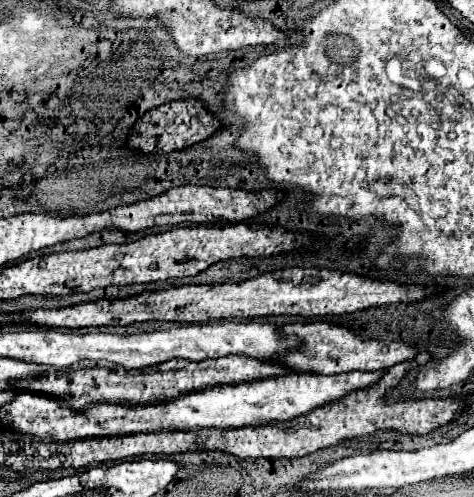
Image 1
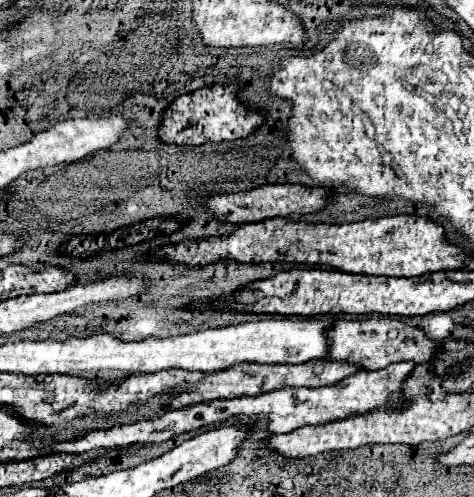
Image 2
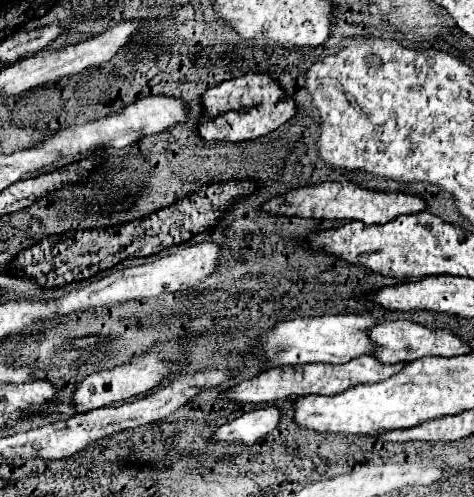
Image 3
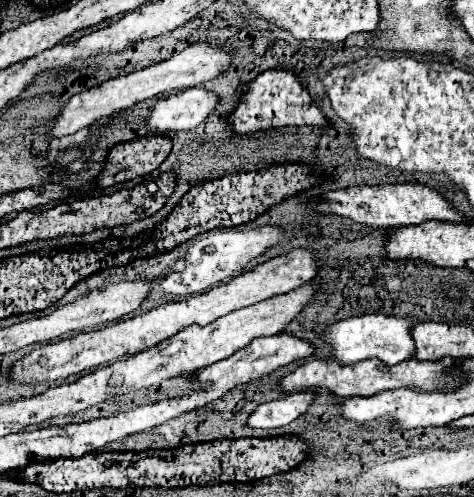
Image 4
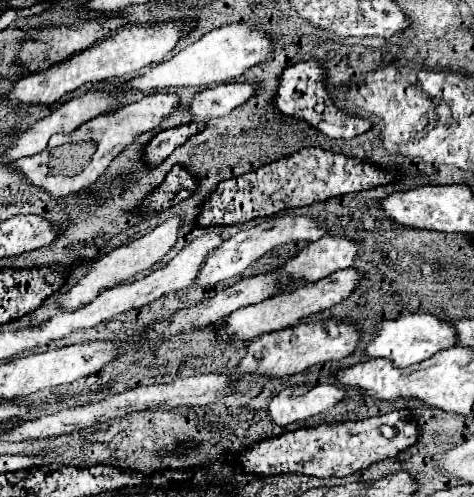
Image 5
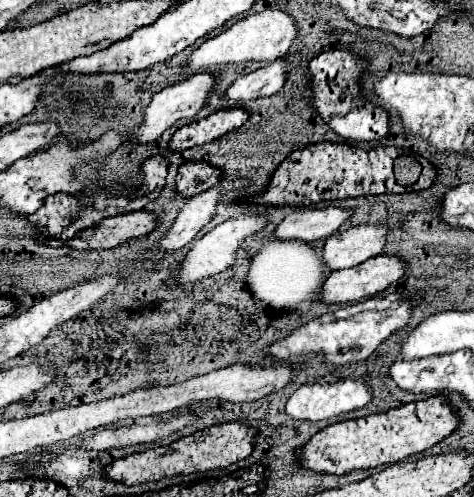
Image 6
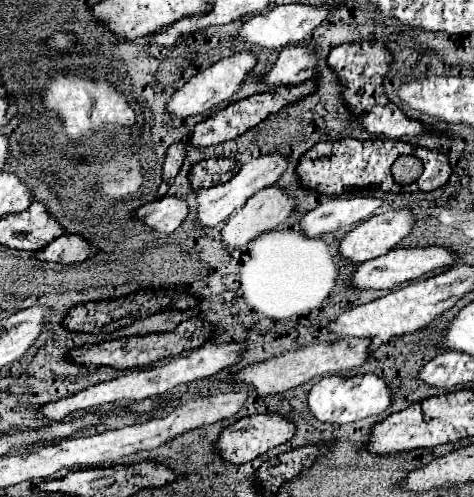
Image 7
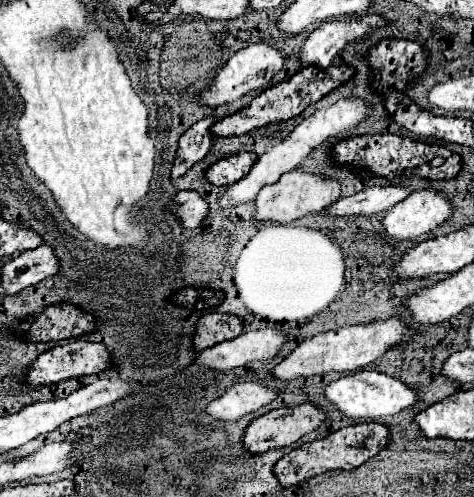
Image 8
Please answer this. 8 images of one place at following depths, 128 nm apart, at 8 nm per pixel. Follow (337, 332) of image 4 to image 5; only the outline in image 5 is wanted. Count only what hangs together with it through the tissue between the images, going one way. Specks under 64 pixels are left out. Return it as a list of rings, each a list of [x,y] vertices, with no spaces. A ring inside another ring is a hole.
[[[412,314],[412,316],[402,316],[398,320],[382,320],[378,326],[376,338],[368,344],[366,352],[370,358],[388,358],[392,360],[398,368],[418,364],[422,360],[428,360],[436,352],[442,352],[446,348],[456,346],[458,336],[454,322],[450,320],[440,320],[438,316],[432,314]]]

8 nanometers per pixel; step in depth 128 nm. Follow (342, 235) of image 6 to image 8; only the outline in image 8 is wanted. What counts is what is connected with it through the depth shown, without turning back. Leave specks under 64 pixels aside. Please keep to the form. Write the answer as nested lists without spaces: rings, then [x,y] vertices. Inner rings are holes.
[[[438,188],[412,192],[404,202],[388,210],[384,228],[394,240],[414,240],[444,224],[454,212],[452,202]]]

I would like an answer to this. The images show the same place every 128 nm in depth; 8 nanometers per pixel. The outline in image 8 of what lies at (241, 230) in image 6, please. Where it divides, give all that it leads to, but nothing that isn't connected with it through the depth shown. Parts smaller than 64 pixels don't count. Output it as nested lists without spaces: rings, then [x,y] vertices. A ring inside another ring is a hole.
[[[292,170],[280,176],[276,184],[264,186],[256,198],[256,220],[274,220],[274,222],[294,222],[306,214],[316,214],[328,208],[328,204],[334,204],[340,200],[342,188],[340,182],[324,176],[324,174],[310,174],[302,170]]]

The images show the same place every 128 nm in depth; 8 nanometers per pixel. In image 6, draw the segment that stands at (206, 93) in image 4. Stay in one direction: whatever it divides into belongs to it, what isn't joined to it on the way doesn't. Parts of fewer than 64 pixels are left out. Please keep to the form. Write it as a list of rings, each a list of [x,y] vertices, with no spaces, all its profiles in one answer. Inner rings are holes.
[[[282,56],[280,60],[274,60],[266,64],[264,68],[258,68],[246,76],[240,76],[230,88],[228,88],[228,98],[234,102],[248,102],[256,100],[262,96],[272,96],[276,94],[284,82],[286,82],[286,58]]]

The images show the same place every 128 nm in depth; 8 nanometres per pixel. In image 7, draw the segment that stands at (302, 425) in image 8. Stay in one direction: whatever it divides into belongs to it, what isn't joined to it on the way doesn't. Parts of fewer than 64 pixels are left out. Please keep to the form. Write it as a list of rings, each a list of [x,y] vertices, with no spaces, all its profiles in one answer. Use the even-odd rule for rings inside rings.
[[[254,414],[254,416],[246,416],[246,418],[238,420],[236,424],[224,428],[224,432],[220,434],[220,440],[218,440],[218,450],[220,450],[220,456],[226,458],[228,462],[246,464],[246,462],[258,458],[260,454],[268,452],[270,448],[286,444],[294,436],[294,432],[296,432],[296,424],[280,414]]]

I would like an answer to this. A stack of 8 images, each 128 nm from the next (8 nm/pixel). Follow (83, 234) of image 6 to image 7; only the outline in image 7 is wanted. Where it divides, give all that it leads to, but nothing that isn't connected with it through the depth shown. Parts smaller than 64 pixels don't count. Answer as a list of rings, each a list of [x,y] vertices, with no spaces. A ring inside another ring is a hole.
[[[162,196],[152,204],[142,206],[136,212],[136,218],[140,218],[146,226],[168,234],[176,230],[186,220],[186,216],[188,216],[188,204],[186,200],[176,196]],[[60,236],[54,242],[50,242],[46,248],[38,250],[34,254],[34,258],[38,258],[40,262],[58,262],[58,264],[74,264],[74,262],[82,262],[88,256],[92,256],[94,250],[90,248],[90,244],[86,240],[82,240],[80,236]]]

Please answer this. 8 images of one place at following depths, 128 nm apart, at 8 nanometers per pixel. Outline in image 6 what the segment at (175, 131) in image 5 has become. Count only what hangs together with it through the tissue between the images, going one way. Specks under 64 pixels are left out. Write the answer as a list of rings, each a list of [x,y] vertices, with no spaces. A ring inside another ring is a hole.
[[[246,108],[218,110],[204,120],[192,122],[192,124],[176,130],[176,134],[170,140],[170,148],[172,150],[186,150],[192,146],[200,146],[200,144],[218,140],[224,134],[238,130],[248,118],[250,118],[250,112]]]

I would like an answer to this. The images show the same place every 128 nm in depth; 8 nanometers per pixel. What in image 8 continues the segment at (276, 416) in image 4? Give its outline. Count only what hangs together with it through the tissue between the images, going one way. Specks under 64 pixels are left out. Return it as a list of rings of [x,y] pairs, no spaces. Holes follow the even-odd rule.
[[[360,370],[354,374],[342,376],[338,382],[332,382],[326,388],[326,398],[336,404],[346,416],[350,418],[364,418],[364,420],[374,420],[380,416],[392,416],[402,412],[408,406],[414,406],[420,396],[412,386],[406,386],[400,378],[386,376],[382,372],[374,370]]]

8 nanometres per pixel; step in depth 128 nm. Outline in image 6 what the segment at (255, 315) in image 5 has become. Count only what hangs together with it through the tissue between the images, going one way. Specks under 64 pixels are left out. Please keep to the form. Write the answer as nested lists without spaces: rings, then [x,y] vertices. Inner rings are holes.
[[[388,254],[374,256],[372,260],[366,260],[364,264],[358,264],[354,268],[332,272],[322,286],[322,302],[342,304],[342,302],[356,302],[376,296],[378,292],[384,292],[388,286],[396,284],[406,274],[406,270],[408,270],[408,262],[402,260],[400,256],[388,256]]]

